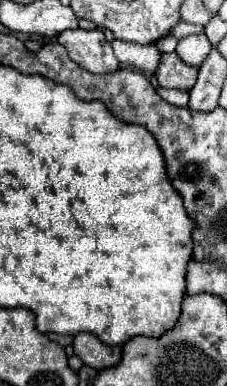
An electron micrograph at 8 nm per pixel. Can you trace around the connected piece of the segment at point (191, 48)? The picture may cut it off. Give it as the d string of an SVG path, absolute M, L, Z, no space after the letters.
M199 33L199 35L189 35L189 37L179 39L175 53L179 55L181 61L185 61L193 67L201 67L201 61L209 55L209 49L211 49L211 43L209 43L207 35Z

